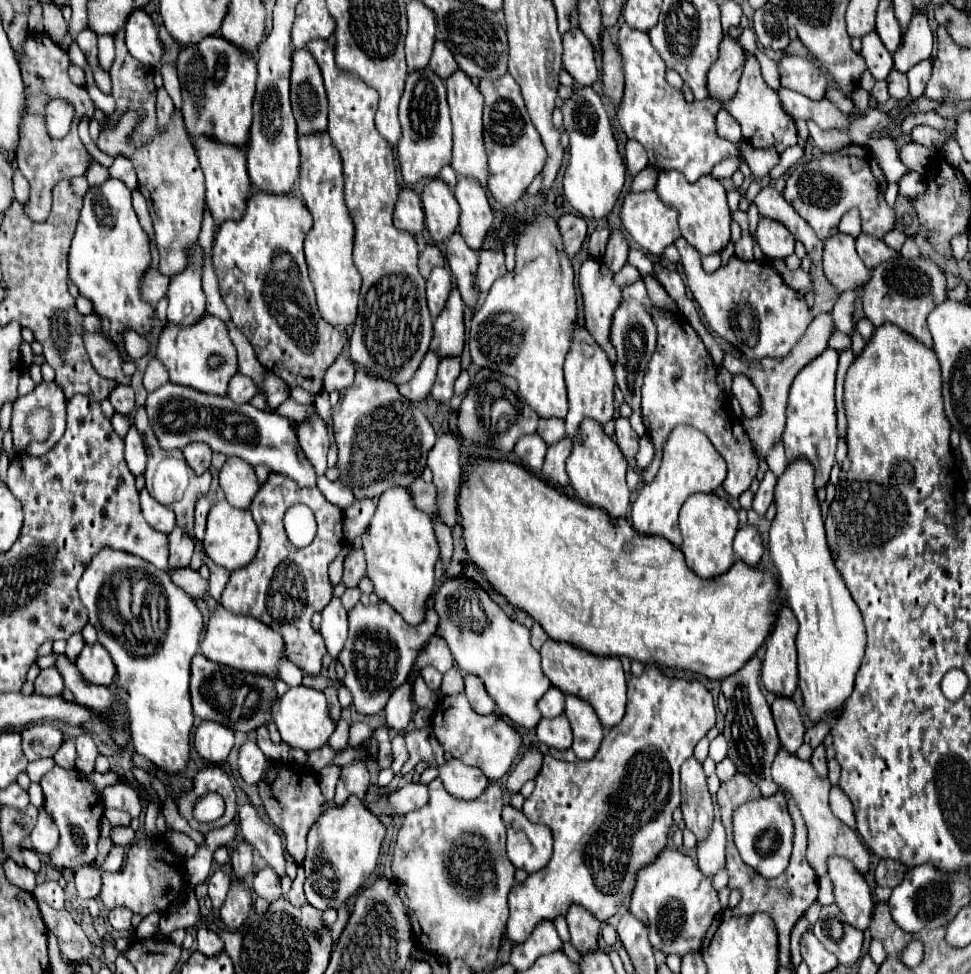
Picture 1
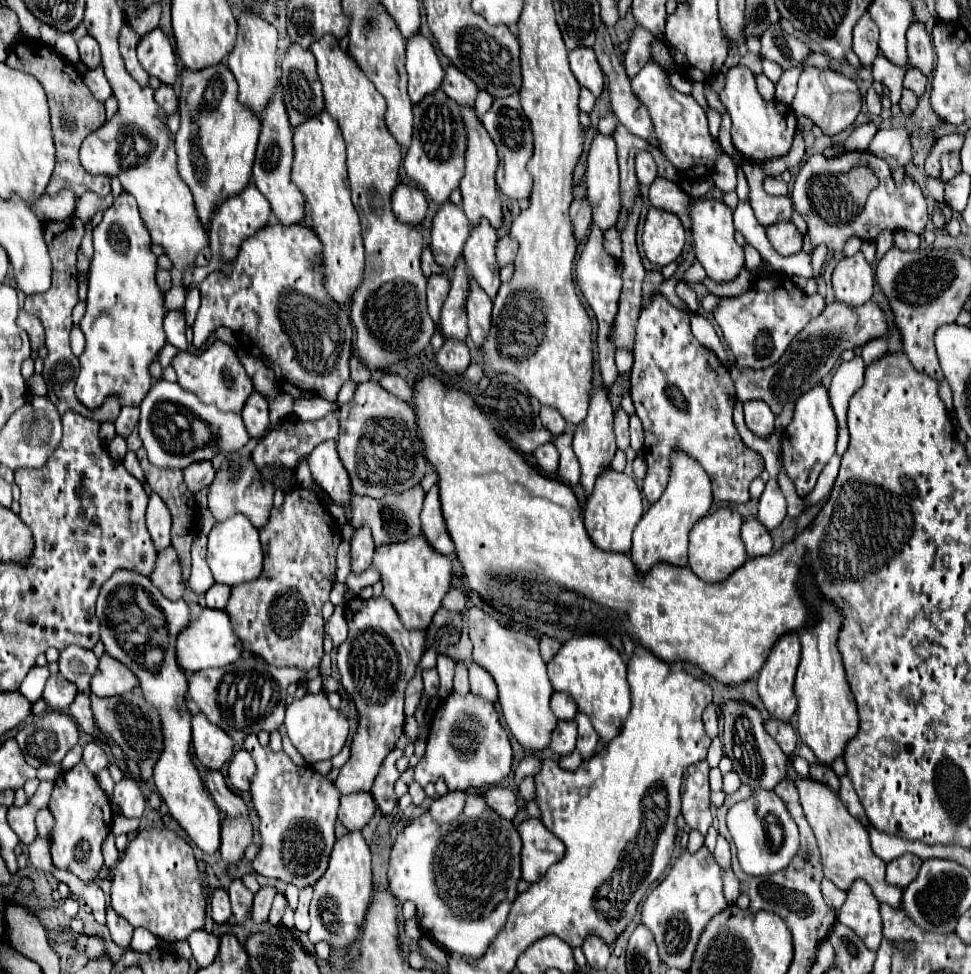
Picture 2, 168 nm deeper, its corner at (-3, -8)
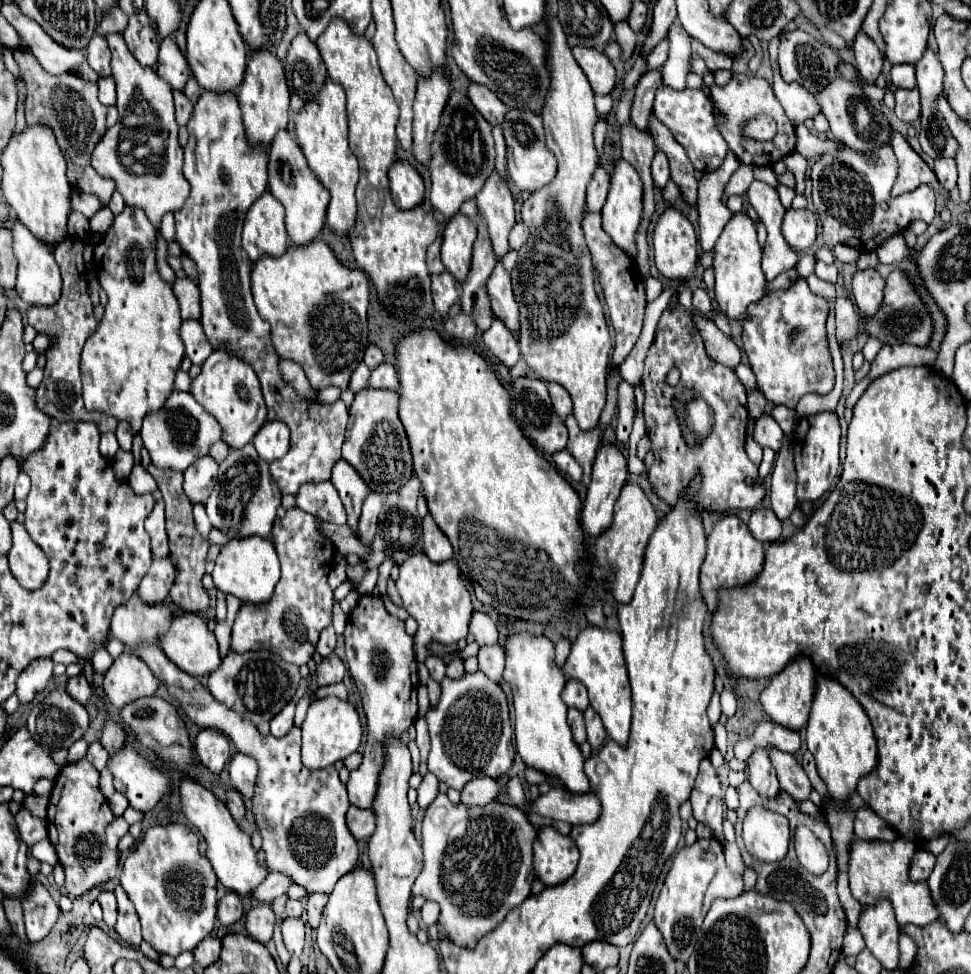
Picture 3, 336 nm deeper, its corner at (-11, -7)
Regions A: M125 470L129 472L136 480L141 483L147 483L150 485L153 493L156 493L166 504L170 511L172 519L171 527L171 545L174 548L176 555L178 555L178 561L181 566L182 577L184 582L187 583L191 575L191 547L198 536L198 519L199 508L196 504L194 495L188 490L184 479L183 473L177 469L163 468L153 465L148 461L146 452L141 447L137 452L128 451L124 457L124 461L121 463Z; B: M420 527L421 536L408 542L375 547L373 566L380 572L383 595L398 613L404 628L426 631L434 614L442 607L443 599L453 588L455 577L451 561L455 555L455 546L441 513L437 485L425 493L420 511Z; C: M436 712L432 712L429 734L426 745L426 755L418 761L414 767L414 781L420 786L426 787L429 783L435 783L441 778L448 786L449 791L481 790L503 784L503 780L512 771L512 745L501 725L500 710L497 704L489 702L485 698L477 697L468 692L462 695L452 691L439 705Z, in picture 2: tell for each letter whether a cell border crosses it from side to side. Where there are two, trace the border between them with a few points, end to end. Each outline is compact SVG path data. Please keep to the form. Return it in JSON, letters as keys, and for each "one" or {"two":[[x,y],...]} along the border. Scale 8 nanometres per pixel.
{"A":{"two":[[136,453],[136,459],[144,474],[145,482]]},"B":{"two":[[421,536],[437,552],[448,555],[451,558]]},"C":"one"}

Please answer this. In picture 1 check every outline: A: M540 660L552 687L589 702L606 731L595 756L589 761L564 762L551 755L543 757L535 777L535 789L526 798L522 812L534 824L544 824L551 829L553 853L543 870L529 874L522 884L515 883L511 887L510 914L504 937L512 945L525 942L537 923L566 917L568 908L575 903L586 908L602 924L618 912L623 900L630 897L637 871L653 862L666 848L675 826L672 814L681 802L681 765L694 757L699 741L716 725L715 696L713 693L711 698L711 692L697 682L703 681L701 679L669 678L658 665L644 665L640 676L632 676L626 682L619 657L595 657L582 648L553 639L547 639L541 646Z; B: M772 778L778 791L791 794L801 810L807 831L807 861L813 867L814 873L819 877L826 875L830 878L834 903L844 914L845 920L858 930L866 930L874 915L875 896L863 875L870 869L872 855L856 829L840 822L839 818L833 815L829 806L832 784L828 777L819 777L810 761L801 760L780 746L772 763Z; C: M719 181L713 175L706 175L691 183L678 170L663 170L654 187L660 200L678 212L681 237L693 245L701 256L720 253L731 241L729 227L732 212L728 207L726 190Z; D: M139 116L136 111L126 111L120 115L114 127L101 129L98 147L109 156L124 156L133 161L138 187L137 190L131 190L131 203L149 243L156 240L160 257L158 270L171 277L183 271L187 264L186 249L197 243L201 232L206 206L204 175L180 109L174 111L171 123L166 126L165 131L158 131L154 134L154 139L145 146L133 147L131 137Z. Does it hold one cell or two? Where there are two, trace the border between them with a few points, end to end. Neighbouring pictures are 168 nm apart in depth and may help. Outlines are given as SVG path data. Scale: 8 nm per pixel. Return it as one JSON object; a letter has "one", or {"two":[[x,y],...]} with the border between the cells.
{"A":{"two":[[627,682],[625,684],[626,699],[623,716],[618,723],[606,729]]},"B":{"two":[[826,874],[826,862],[833,854],[844,857],[862,875]]},"C":"one","D":{"two":[[137,187],[147,202],[154,239]]}}

